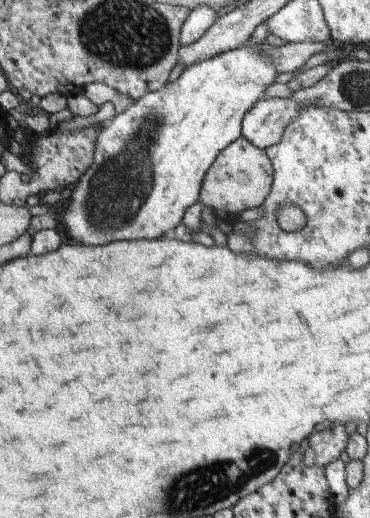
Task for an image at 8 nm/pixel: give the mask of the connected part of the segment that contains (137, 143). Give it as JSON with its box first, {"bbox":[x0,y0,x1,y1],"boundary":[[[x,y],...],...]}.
{"bbox":[61,41,278,246],"boundary":[[[263,41],[257,46],[252,46],[252,44],[246,42],[240,48],[234,49],[233,51],[226,51],[214,58],[186,67],[178,80],[168,83],[168,86],[164,86],[162,90],[145,94],[142,98],[136,100],[136,103],[130,106],[124,113],[117,114],[113,120],[102,123],[102,128],[97,134],[92,166],[71,186],[68,208],[64,210],[61,221],[64,230],[66,230],[66,234],[81,245],[102,246],[110,245],[113,242],[131,241],[134,239],[159,239],[166,232],[174,230],[180,224],[180,220],[183,219],[188,208],[199,200],[199,192],[202,188],[203,179],[206,177],[212,164],[214,164],[216,157],[228,145],[231,145],[232,142],[242,136],[243,121],[246,118],[246,114],[254,108],[256,101],[265,98],[264,93],[266,88],[273,84],[278,76],[275,69],[275,60],[272,61],[269,55],[263,50],[264,45],[268,45],[266,41]]]}

